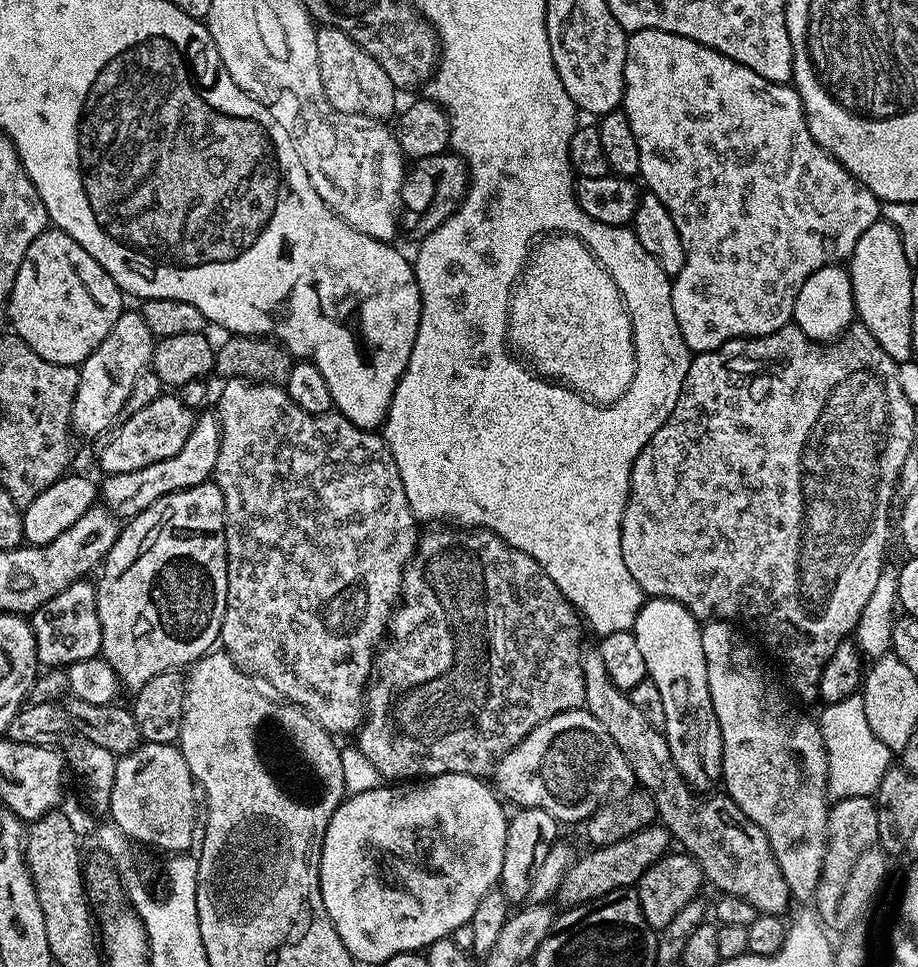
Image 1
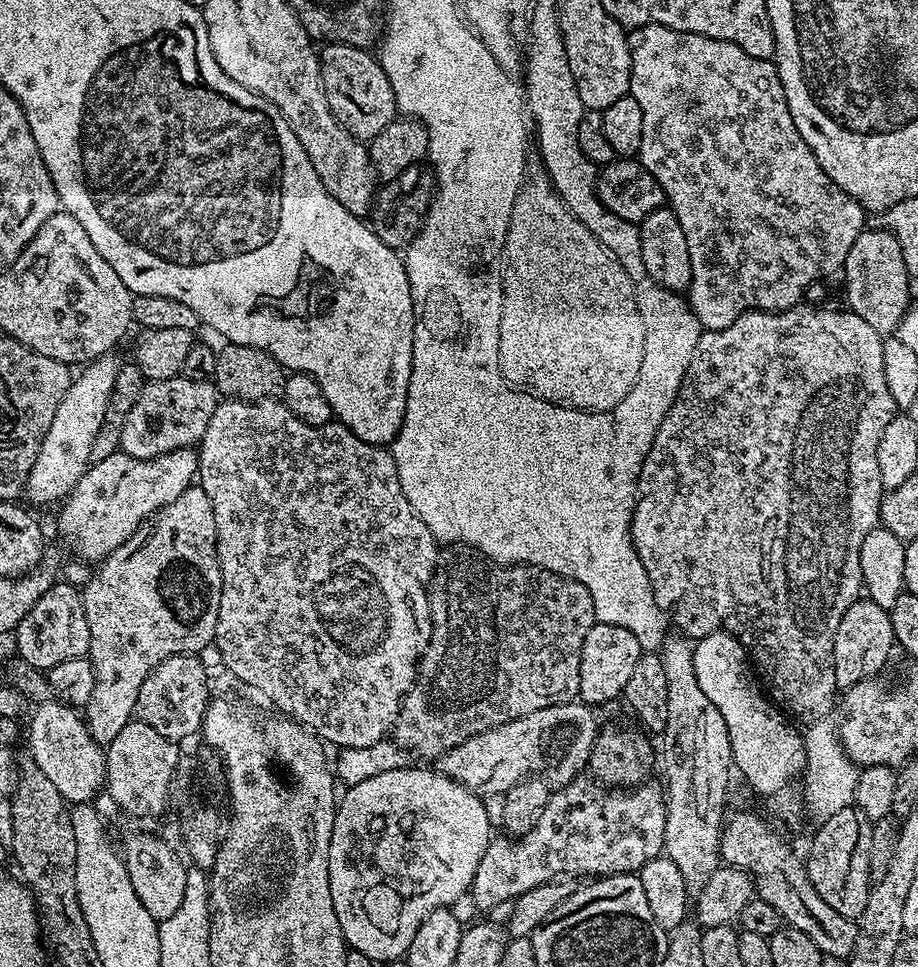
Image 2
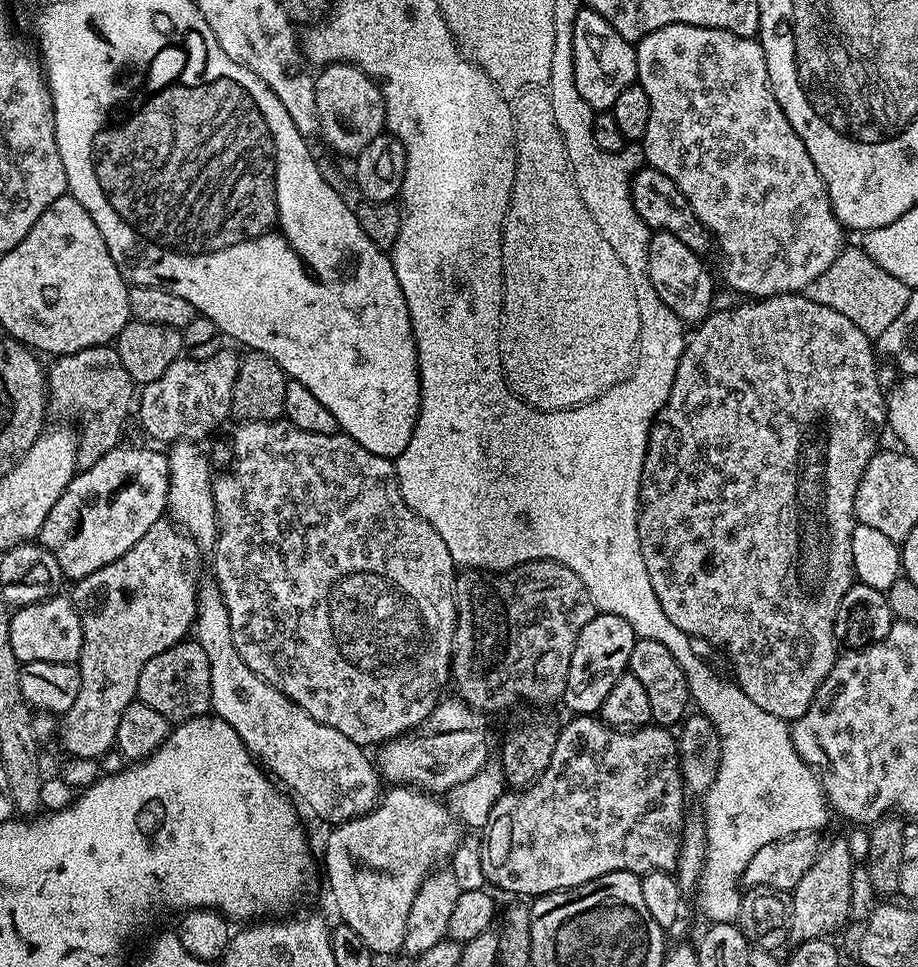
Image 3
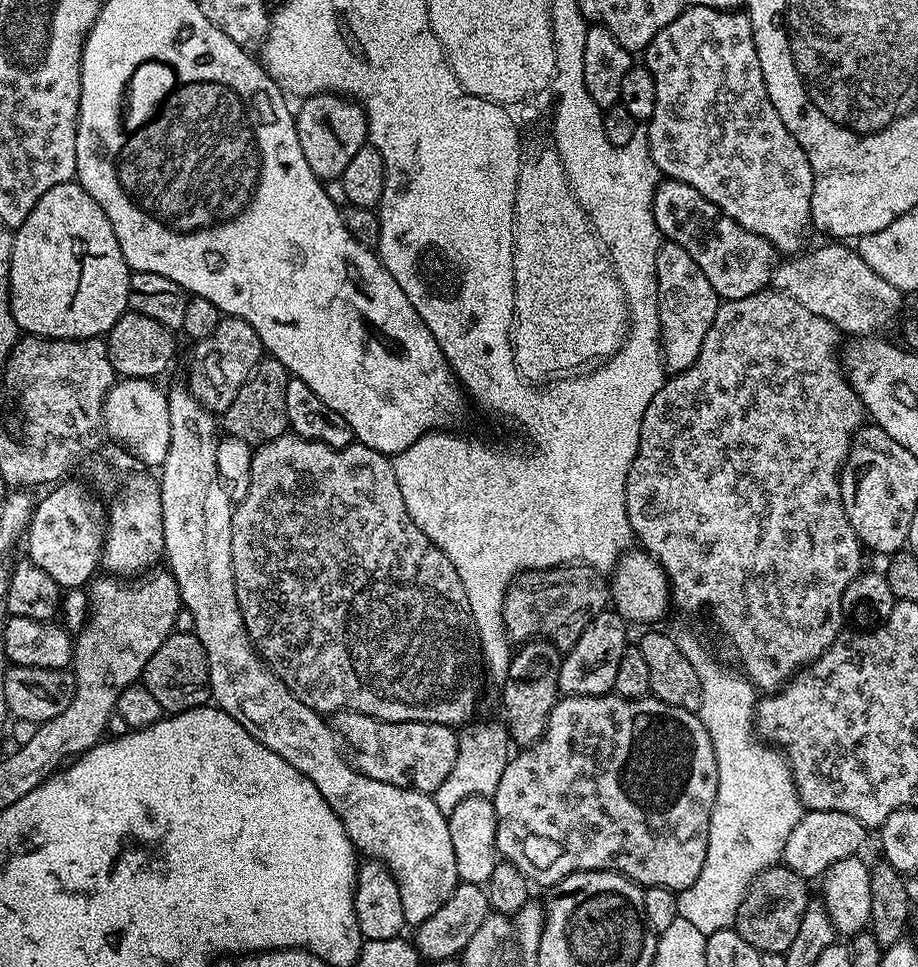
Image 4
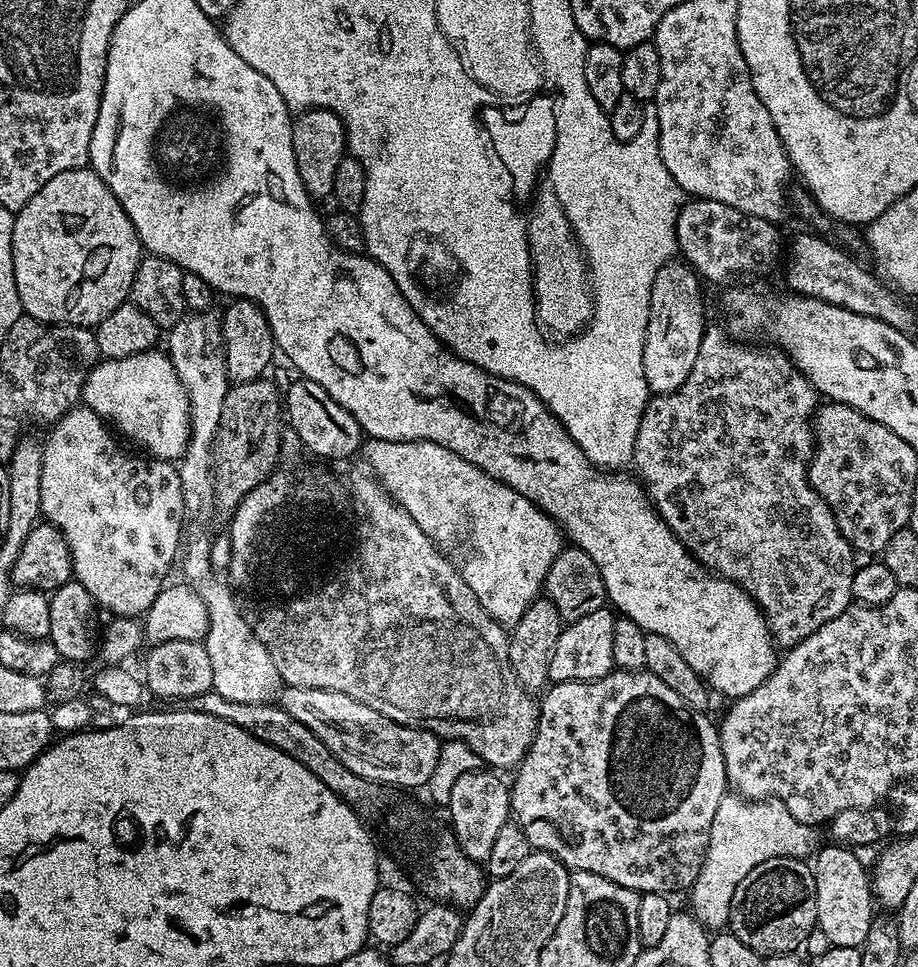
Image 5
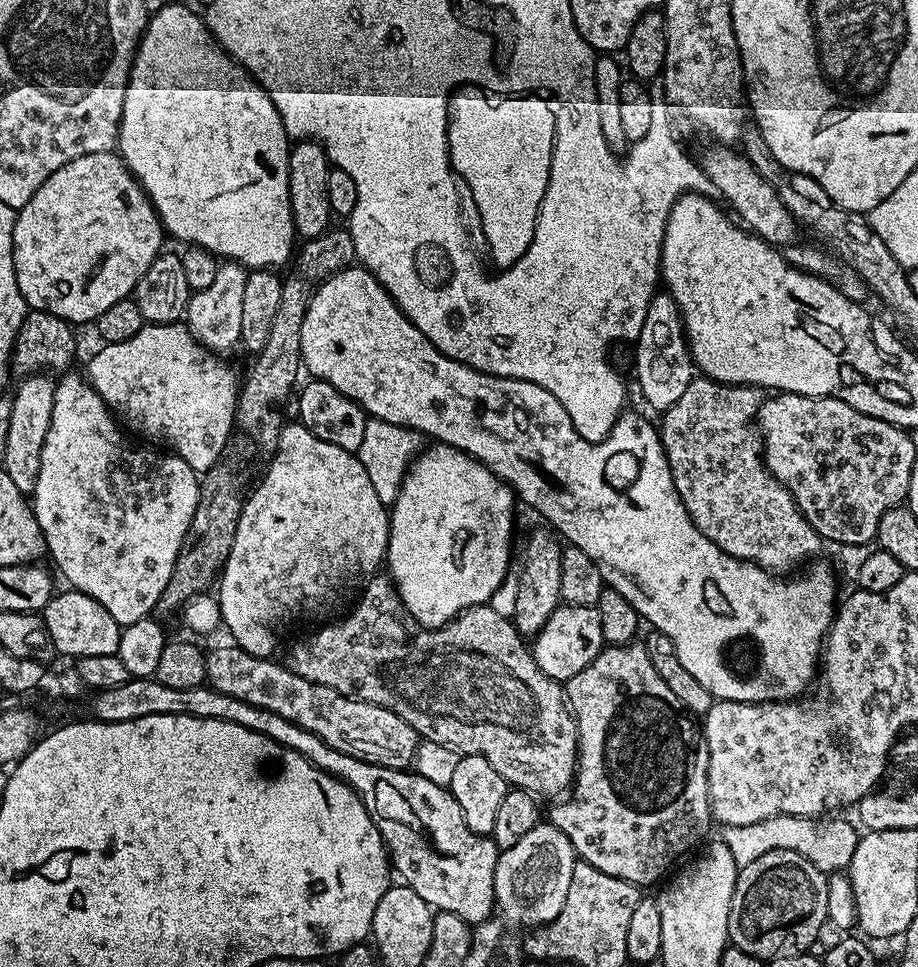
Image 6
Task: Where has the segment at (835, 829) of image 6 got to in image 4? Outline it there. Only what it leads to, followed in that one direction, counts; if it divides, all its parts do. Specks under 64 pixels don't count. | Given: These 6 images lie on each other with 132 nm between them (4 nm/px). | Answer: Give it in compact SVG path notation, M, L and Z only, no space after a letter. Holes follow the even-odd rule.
M677 631L675 638L682 654L686 654L690 666L694 666L694 671L698 674L698 682L702 686L702 702L698 715L702 726L706 726L706 734L710 734L714 758L718 762L718 794L714 810L710 814L706 862L702 862L702 874L694 878L694 886L683 888L676 898L677 917L689 921L696 929L707 934L735 925L738 906L742 906L746 890L759 872L773 867L783 857L786 838L790 838L790 830L798 826L806 809L800 802L796 780L783 752L767 742L758 742L754 731L758 692L752 681L743 675L735 676L734 673L727 672L716 661L711 660L707 650L696 641L694 633Z

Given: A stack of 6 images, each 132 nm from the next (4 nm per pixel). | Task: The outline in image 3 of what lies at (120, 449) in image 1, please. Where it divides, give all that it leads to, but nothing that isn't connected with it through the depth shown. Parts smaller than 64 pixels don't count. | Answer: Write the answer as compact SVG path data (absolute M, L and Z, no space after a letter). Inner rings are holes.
M222 350L218 354L214 354L210 358L205 360L189 360L187 358L181 358L175 360L170 366L166 366L166 374L162 374L162 378L158 378L154 382L143 385L138 392L138 412L140 408L140 428L149 436L152 440L161 440L164 446L171 445L177 440L190 440L193 442L203 441L203 436L208 436L224 419L229 419L232 411L232 391L234 390L234 382L236 381L236 375L238 374L238 366L240 365L240 356L237 353L228 352L228 350Z

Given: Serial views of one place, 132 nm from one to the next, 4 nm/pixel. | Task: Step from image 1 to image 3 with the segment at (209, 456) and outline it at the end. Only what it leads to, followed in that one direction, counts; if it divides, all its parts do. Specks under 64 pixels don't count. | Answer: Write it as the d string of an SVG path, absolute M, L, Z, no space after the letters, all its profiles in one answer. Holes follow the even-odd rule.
M127 446L110 450L94 466L77 471L62 498L54 502L54 510L46 514L38 543L54 554L69 581L86 578L122 558L154 522L162 519L168 506L169 486L170 466L163 451Z

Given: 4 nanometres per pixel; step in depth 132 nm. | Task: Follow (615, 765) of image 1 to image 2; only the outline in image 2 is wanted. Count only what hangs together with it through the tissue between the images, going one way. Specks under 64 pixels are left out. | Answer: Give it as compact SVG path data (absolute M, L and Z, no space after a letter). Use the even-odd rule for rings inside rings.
M583 702L555 704L546 710L534 710L534 714L526 714L482 734L474 734L466 738L466 742L446 750L438 758L438 770L443 776L466 786L481 798L508 792L519 780L526 780L533 774L542 774L543 779L552 786L569 784L583 773L580 771L588 768L588 760L592 756L592 747L598 731L598 723L596 724L595 718L592 717L592 712L593 709Z

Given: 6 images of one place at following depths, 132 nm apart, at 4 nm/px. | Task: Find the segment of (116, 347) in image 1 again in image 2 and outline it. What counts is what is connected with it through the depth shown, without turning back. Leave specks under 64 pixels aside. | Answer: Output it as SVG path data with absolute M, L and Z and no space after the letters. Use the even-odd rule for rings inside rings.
M109 354L88 361L86 366L79 369L70 390L66 390L66 398L62 398L62 403L58 405L54 422L50 422L50 430L46 430L46 438L42 438L42 450L38 450L38 458L34 458L34 467L30 469L30 478L24 487L29 505L55 505L63 501L72 493L74 486L78 486L82 474L86 474L90 466L90 450L106 418L114 378L121 366L121 361L114 357Z

